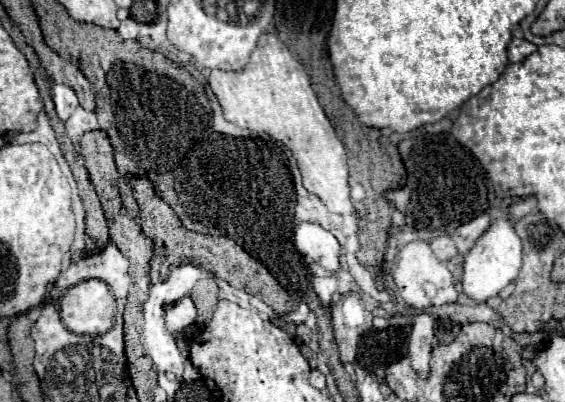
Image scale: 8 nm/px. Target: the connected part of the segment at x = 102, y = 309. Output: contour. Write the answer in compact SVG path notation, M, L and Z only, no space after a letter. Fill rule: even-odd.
M82 281L60 295L62 323L78 335L104 335L114 325L116 299L104 281Z

